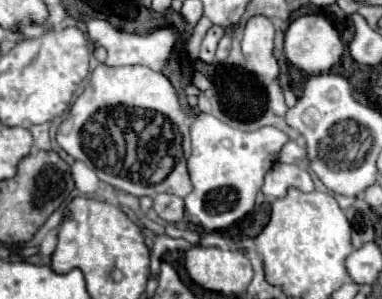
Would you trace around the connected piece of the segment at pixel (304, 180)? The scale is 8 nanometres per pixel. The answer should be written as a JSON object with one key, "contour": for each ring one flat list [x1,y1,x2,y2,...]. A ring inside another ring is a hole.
{"contour":[[275,163,271,171,265,175,265,185,263,185,263,195,267,199,277,199,283,197,287,187,299,187,301,191,313,191,313,179,309,171,297,167,297,165,285,165,285,163]]}

